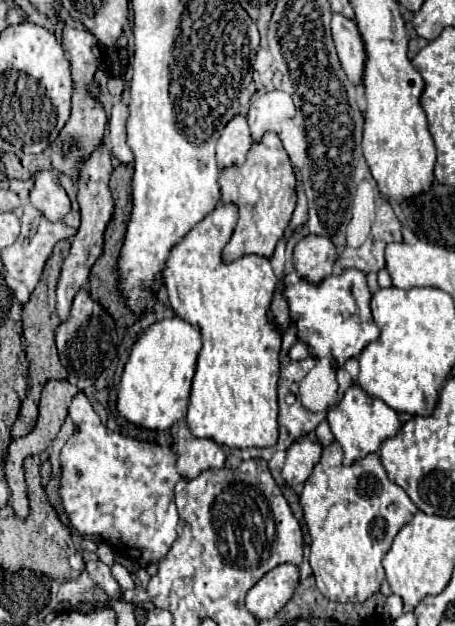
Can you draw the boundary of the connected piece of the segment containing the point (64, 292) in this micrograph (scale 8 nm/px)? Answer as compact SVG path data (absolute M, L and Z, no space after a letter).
M93 151L93 155L87 161L83 161L83 165L81 165L81 173L79 173L79 181L77 181L77 199L79 199L79 207L81 207L81 227L77 229L77 235L71 243L71 251L61 265L61 277L57 283L59 321L65 321L69 317L69 309L71 309L71 301L73 301L75 293L87 283L89 271L103 251L103 231L105 231L105 227L113 215L113 199L111 199L111 191L109 191L111 171L113 171L113 167L111 167L109 151Z

